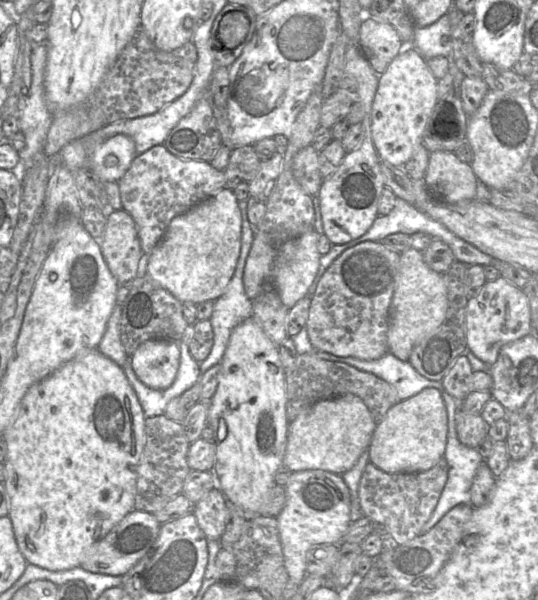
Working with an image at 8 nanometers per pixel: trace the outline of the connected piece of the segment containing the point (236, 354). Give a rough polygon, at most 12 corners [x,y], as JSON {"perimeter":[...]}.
{"perimeter":[[254,318],[209,404],[225,498],[258,514],[288,439],[286,376]]}

